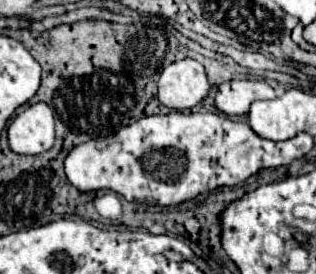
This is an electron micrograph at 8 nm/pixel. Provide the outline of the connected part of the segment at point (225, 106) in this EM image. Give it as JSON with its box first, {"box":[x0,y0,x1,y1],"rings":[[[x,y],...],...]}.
{"box":[215,80,275,116],"rings":[[[231,80],[217,88],[215,106],[227,116],[245,116],[251,102],[271,98],[275,98],[275,90],[265,80]]]}

